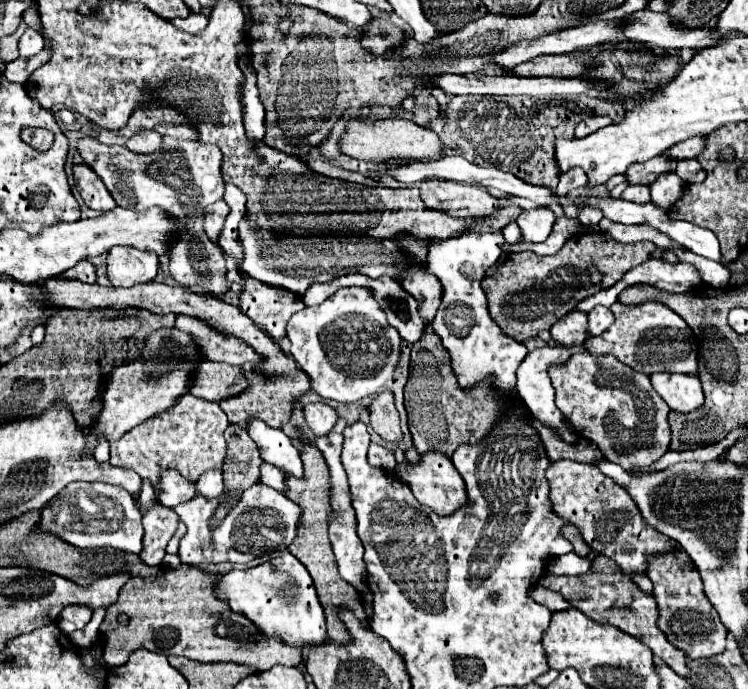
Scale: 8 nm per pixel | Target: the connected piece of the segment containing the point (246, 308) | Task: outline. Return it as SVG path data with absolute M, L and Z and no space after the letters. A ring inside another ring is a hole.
M242 274L244 286L240 292L240 312L246 314L256 326L262 326L274 340L286 336L286 326L292 314L304 308L298 294L260 282L248 274Z

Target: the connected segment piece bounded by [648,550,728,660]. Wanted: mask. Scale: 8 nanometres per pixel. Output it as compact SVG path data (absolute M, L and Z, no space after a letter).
M678 550L678 558L662 556L652 560L652 568L648 568L648 578L654 584L654 598L660 608L660 630L676 648L684 650L686 656L692 660L720 654L726 648L728 632L724 632L724 624L720 624L716 610L704 596L700 574L690 564L684 550Z

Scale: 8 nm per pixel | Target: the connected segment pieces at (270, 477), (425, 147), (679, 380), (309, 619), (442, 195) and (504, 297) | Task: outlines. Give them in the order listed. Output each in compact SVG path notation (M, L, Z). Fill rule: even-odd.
M264 464L264 468L260 468L260 480L262 480L262 484L266 484L266 486L282 492L282 494L288 490L286 474L272 464Z
M402 118L380 120L374 126L352 120L348 132L344 134L340 142L340 150L356 160L366 160L366 162L376 162L376 164L382 164L388 160L406 160L406 162L438 160L442 156L442 140L438 138L436 132ZM398 156L404 156L404 158L398 158Z
M660 372L650 376L652 388L670 406L670 410L688 414L704 406L704 390L698 376Z
M290 552L254 568L230 570L214 584L218 600L226 602L232 612L246 616L262 636L280 638L288 646L322 646L328 642L324 610L318 602L312 578L304 564Z
M422 180L420 196L426 208L448 210L454 216L492 216L500 206L488 192L450 180Z
M582 232L568 238L562 250L552 256L538 256L534 252L510 254L494 276L482 280L482 290L488 296L490 316L502 328L502 332L514 340L526 342L528 338L536 338L540 330L550 330L556 320L572 312L580 300L588 298L600 288L616 284L620 276L628 272L628 268L642 264L652 250L656 250L654 242L620 244L604 232ZM590 264L600 270L600 284L590 282Z

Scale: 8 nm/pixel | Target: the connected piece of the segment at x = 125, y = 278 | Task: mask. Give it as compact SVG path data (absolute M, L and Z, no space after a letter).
M112 248L108 252L108 280L116 288L130 288L152 282L158 270L158 256L154 252L136 248Z

